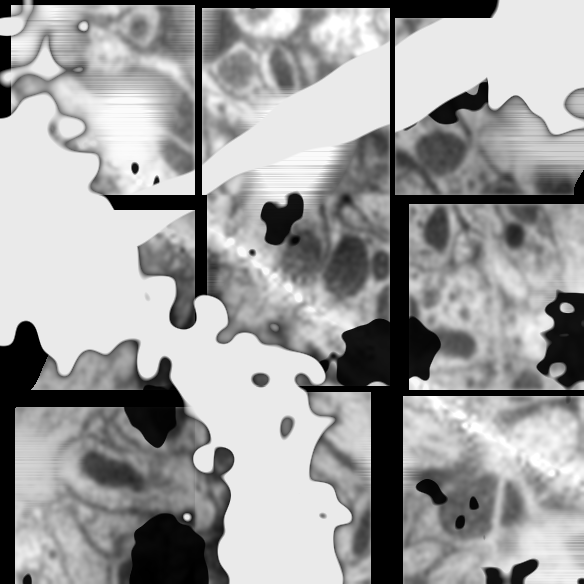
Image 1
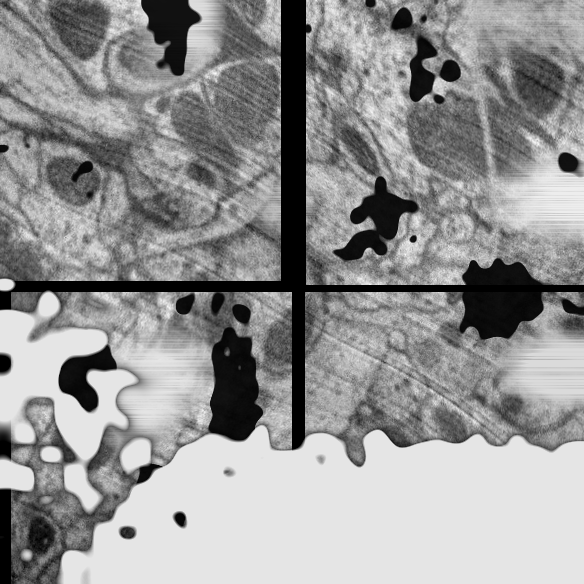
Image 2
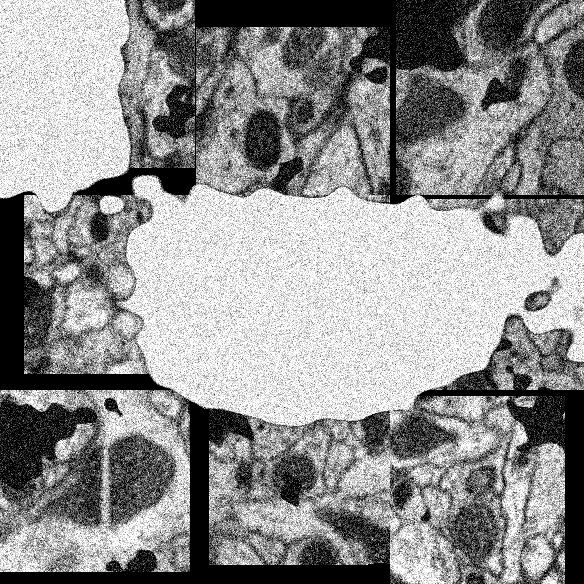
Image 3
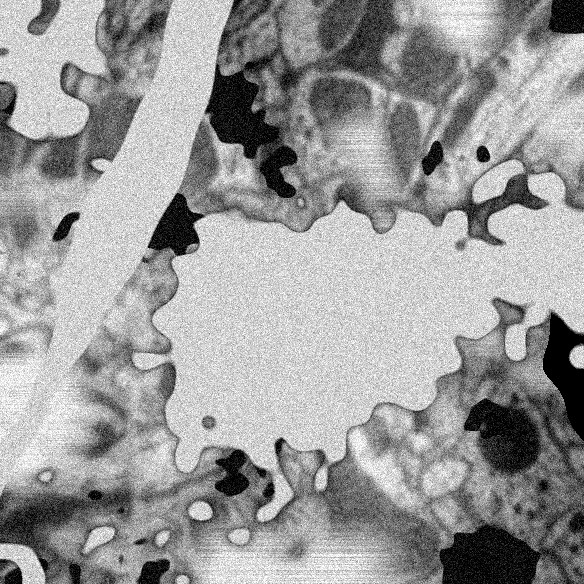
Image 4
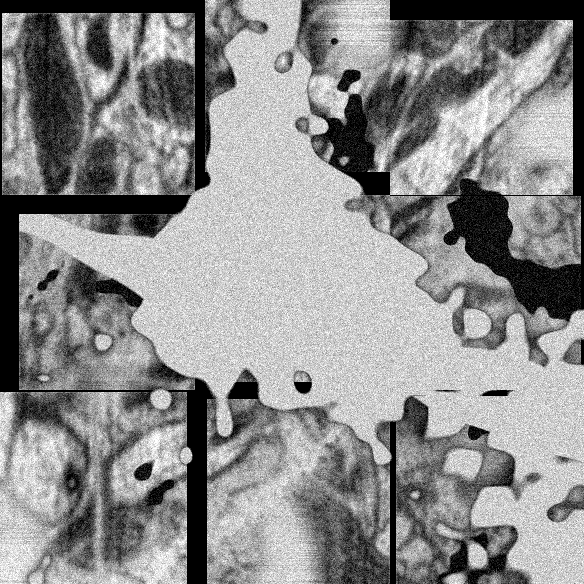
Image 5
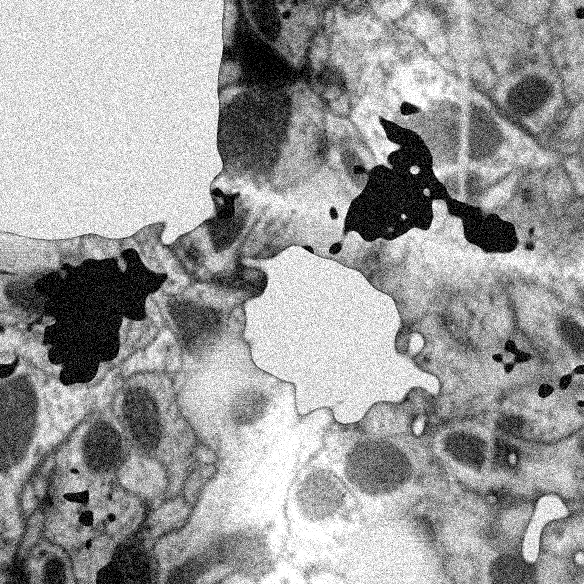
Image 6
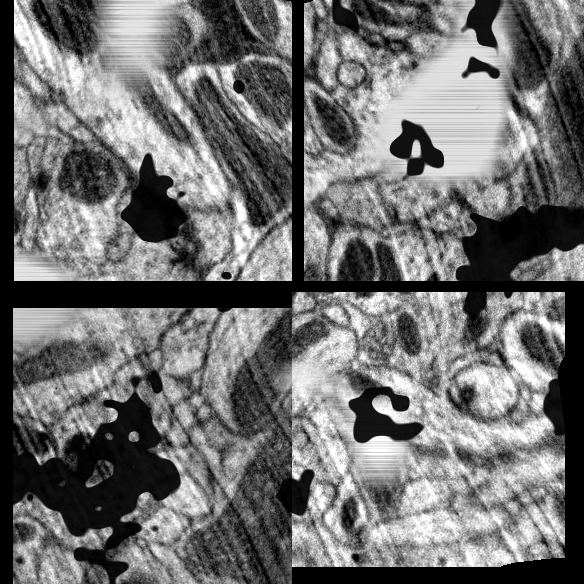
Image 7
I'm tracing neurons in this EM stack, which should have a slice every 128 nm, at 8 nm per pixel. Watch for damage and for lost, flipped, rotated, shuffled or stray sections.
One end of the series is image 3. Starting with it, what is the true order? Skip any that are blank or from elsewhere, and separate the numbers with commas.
3, 1, 5, 7, 4, 2, 6

